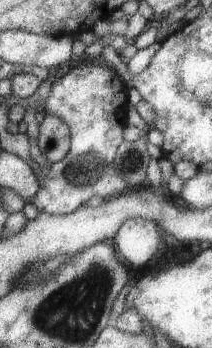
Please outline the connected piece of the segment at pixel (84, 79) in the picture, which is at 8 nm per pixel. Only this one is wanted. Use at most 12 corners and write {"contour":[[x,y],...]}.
{"contour":[[76,62],[43,109],[70,151],[37,185],[39,211],[135,191],[114,169],[128,91],[113,66]]}

